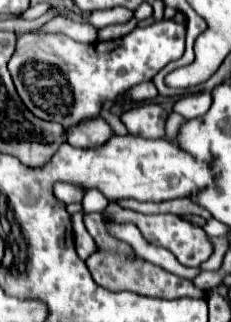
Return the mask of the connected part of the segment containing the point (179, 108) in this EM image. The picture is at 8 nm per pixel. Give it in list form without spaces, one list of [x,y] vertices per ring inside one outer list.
[[[198,92],[198,94],[188,94],[184,98],[180,98],[174,104],[174,112],[182,114],[184,118],[192,120],[192,118],[200,118],[206,114],[206,110],[212,104],[212,95],[210,92]]]

